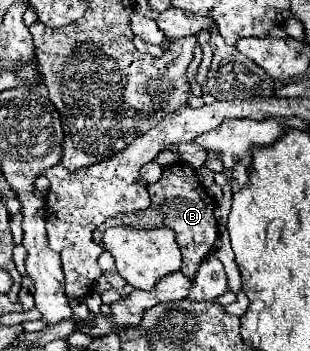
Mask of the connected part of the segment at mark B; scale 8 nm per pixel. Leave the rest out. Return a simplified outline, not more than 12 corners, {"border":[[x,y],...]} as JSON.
{"border":[[183,162],[147,184],[137,228],[173,228],[193,280],[217,240],[215,200]]}

